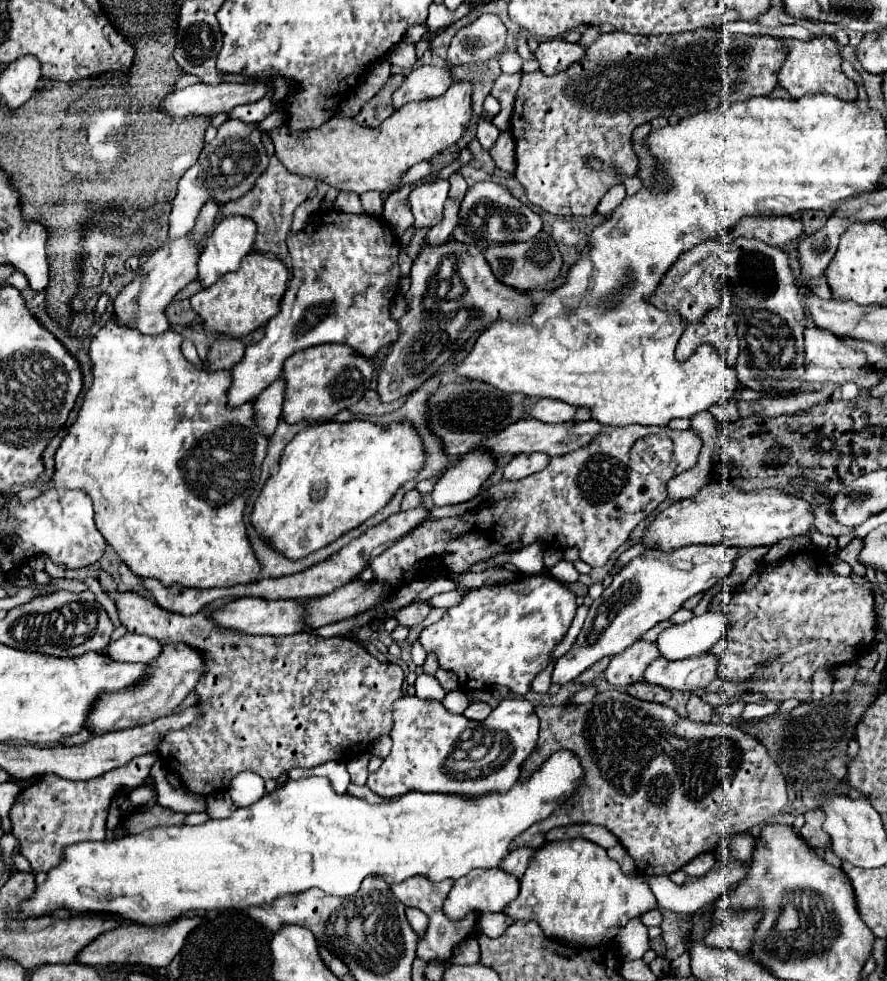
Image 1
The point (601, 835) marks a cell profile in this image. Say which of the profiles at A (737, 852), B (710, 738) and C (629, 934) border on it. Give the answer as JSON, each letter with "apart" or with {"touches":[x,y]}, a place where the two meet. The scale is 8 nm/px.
{"A":"apart","B":{"touches":[584,823]},"C":"apart"}

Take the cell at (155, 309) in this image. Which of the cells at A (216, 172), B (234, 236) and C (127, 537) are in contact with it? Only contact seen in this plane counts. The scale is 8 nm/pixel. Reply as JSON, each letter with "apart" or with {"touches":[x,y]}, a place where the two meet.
{"A":{"touches":[178,237]},"B":{"touches":[196,262]},"C":{"touches":[137,328]}}

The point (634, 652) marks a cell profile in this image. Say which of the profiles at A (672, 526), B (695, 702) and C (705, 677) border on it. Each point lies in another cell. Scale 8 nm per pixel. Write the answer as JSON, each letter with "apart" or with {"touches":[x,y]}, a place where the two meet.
{"A":"apart","B":"apart","C":{"touches":[648,665]}}

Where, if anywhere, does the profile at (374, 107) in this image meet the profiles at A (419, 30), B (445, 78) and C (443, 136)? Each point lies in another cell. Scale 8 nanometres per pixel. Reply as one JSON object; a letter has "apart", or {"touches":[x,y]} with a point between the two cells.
{"A":"apart","B":{"touches":[394,91]},"C":{"touches":[371,126]}}

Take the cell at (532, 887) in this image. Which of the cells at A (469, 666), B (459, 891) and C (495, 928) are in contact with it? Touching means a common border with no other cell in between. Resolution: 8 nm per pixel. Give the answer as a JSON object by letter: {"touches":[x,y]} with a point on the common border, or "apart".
{"A":"apart","B":{"touches":[516,897]},"C":{"touches":[508,915]}}

